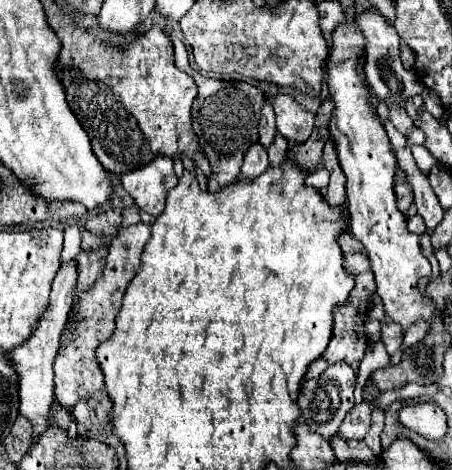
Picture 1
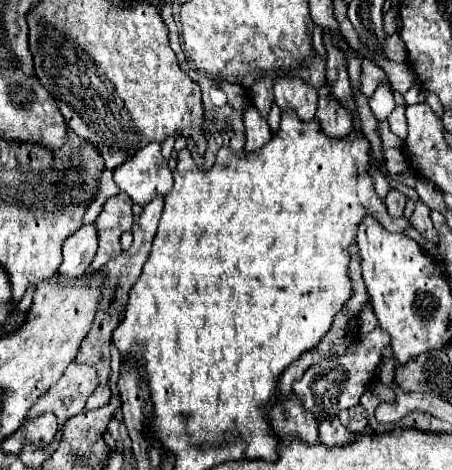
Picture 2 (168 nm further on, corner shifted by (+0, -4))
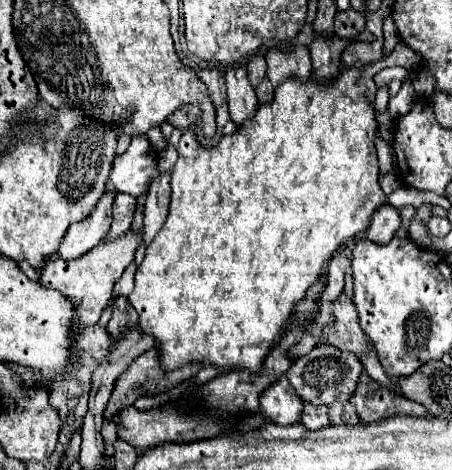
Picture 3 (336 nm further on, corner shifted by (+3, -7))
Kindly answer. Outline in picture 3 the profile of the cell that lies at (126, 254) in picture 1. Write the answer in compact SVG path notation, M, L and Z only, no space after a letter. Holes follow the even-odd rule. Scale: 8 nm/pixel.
M170 172L160 174L146 194L144 204L144 242L146 246L156 238L158 230L162 228L166 216L168 216L168 204L170 204Z

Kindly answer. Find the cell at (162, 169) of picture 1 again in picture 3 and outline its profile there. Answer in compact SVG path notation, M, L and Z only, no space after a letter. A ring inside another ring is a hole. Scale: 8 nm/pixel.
M134 136L128 150L114 160L110 184L116 192L126 192L138 198L148 192L148 184L158 176L158 152L146 136Z

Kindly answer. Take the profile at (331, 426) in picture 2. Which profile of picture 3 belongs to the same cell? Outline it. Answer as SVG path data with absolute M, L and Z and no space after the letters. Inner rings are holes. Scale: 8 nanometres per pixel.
M304 406L302 412L302 424L310 430L318 430L324 426L330 426L330 418L328 418L328 408L326 406Z

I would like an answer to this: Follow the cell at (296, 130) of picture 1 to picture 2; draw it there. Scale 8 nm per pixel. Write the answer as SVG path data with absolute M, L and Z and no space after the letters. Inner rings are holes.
M275 77L275 103L281 109L295 109L303 121L315 119L317 89L301 77Z

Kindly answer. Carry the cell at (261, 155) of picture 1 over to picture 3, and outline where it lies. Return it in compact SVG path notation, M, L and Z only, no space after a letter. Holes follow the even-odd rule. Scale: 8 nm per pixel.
M230 66L226 68L226 86L228 86L228 106L230 106L230 118L236 126L242 126L248 118L254 116L258 108L258 98L254 94L254 88L250 86L246 78L244 66Z

